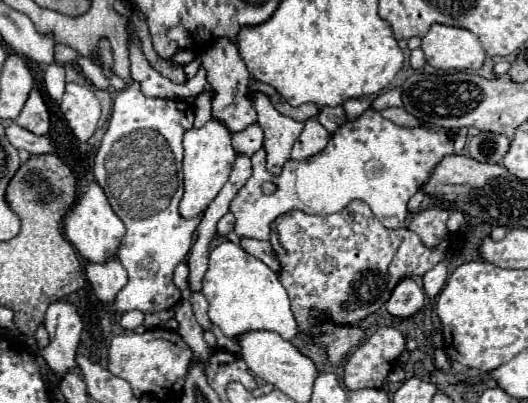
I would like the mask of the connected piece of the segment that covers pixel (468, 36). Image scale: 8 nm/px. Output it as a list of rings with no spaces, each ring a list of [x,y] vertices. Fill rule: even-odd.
[[[434,24],[422,38],[426,62],[440,70],[478,70],[486,52],[480,40],[464,28]]]

